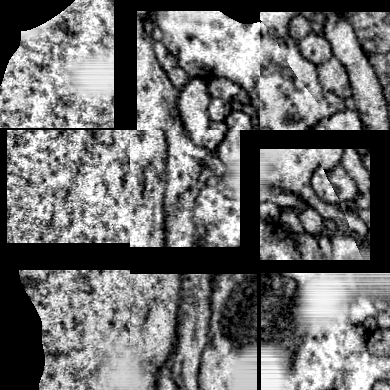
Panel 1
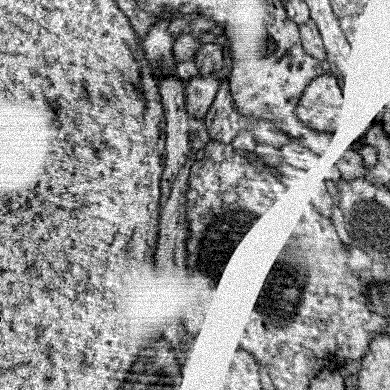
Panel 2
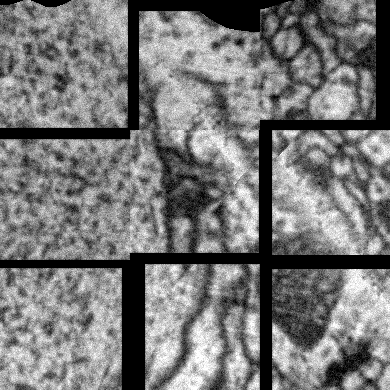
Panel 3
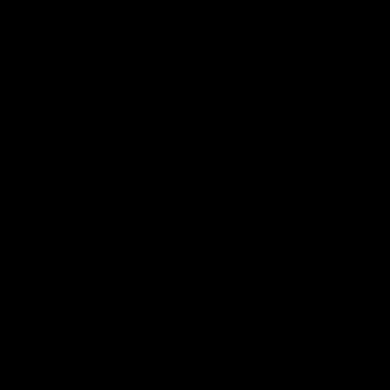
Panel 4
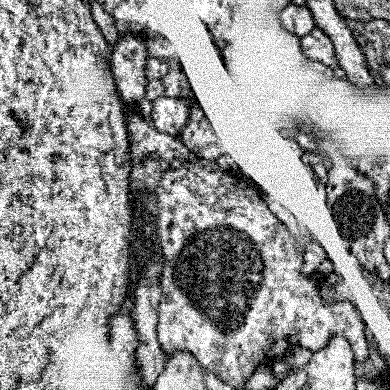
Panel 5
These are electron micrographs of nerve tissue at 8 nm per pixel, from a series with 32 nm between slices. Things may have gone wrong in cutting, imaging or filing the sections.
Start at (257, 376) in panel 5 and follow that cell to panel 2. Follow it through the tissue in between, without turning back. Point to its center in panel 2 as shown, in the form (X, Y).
(330, 386)

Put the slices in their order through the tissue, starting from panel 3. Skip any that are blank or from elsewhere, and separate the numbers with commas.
3, 5, 1, 2

